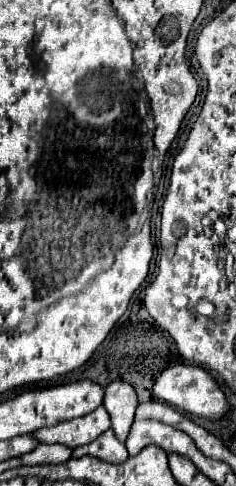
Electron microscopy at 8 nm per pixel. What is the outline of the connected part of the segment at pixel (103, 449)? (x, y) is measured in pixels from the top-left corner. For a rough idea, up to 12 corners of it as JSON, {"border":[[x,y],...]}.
{"border":[[111,430],[97,440],[73,450],[121,464],[129,458],[125,444]]}

